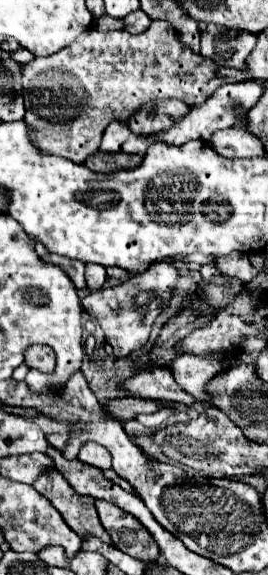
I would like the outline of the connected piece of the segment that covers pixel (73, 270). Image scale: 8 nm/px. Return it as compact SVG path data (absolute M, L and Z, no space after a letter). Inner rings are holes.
M43 255L41 259L43 259L45 263L59 265L59 267L69 275L69 279L73 281L73 285L75 285L77 289L85 289L85 277L83 277L85 265L83 265L83 263L79 263L79 261L67 261L65 257L55 257L55 255Z

